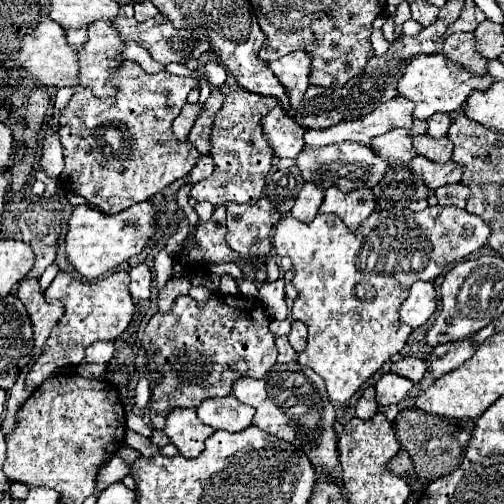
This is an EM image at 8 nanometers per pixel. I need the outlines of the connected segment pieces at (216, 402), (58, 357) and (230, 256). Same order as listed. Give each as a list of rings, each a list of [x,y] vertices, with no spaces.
[[[226,395],[218,399],[204,399],[196,407],[196,415],[202,423],[210,425],[212,429],[238,431],[252,425],[254,409],[236,401],[236,397]]]
[[[60,271],[52,281],[52,285],[44,291],[44,297],[60,299],[66,307],[66,313],[60,319],[58,327],[52,331],[50,339],[46,341],[44,355],[38,357],[34,367],[28,371],[26,385],[28,381],[32,385],[42,385],[44,379],[48,379],[54,373],[54,369],[60,365],[70,367],[70,365],[82,363],[86,347],[92,345],[94,341],[114,341],[128,327],[134,315],[134,303],[132,303],[128,285],[130,285],[130,277],[124,271],[112,273],[96,281],[80,281]]]
[[[216,205],[208,221],[198,221],[192,235],[184,241],[182,249],[176,251],[176,261],[184,267],[186,277],[210,273],[210,265],[240,261],[240,253],[232,251],[226,243],[226,207]]]

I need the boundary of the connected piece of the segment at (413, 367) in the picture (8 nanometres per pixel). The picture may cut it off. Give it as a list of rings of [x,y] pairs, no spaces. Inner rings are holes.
[[[404,357],[396,363],[392,363],[392,367],[390,367],[392,373],[398,373],[398,375],[402,375],[414,383],[418,383],[424,377],[424,369],[426,369],[424,361],[416,359],[416,357]]]

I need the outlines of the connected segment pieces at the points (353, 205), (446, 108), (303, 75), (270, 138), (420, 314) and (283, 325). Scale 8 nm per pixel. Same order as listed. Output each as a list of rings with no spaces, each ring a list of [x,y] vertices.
[[[336,187],[326,189],[320,213],[338,215],[350,231],[356,231],[358,225],[374,211],[374,195],[370,189],[360,189],[352,193],[342,193]]]
[[[436,53],[436,55],[416,55],[404,67],[402,77],[398,79],[396,93],[398,93],[398,97],[406,97],[406,99],[416,103],[416,109],[414,109],[416,119],[428,121],[434,113],[452,113],[456,109],[462,109],[464,101],[468,99],[468,95],[472,91],[476,91],[476,89],[484,91],[484,89],[488,89],[488,85],[492,81],[494,79],[490,75],[472,77],[472,73],[468,73],[466,69],[460,69],[460,65],[446,63],[444,55],[440,55],[440,53]]]
[[[294,51],[276,61],[270,61],[268,67],[278,77],[278,81],[284,85],[284,89],[290,97],[290,107],[296,109],[302,101],[306,87],[310,85],[308,83],[310,57],[304,51]]]
[[[280,103],[262,119],[262,129],[268,145],[274,151],[274,157],[296,159],[304,149],[302,135],[306,129],[298,125]]]
[[[416,281],[408,297],[398,307],[400,321],[404,321],[414,329],[424,325],[434,311],[436,311],[436,291],[434,285],[426,281]]]
[[[286,317],[284,321],[272,321],[270,323],[270,331],[280,337],[280,335],[288,335],[290,333],[290,323],[292,323],[292,317]]]

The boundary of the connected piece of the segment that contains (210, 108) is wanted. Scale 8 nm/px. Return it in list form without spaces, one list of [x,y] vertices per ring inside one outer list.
[[[212,91],[212,93],[210,93],[208,101],[206,101],[204,107],[202,107],[200,117],[196,119],[196,123],[194,123],[194,127],[192,127],[190,135],[188,135],[188,141],[190,141],[202,155],[208,155],[208,153],[210,153],[210,141],[208,141],[208,137],[210,137],[210,129],[212,129],[214,115],[216,115],[216,111],[218,111],[220,105],[222,105],[222,99],[224,99],[222,93],[218,93],[218,91]]]

